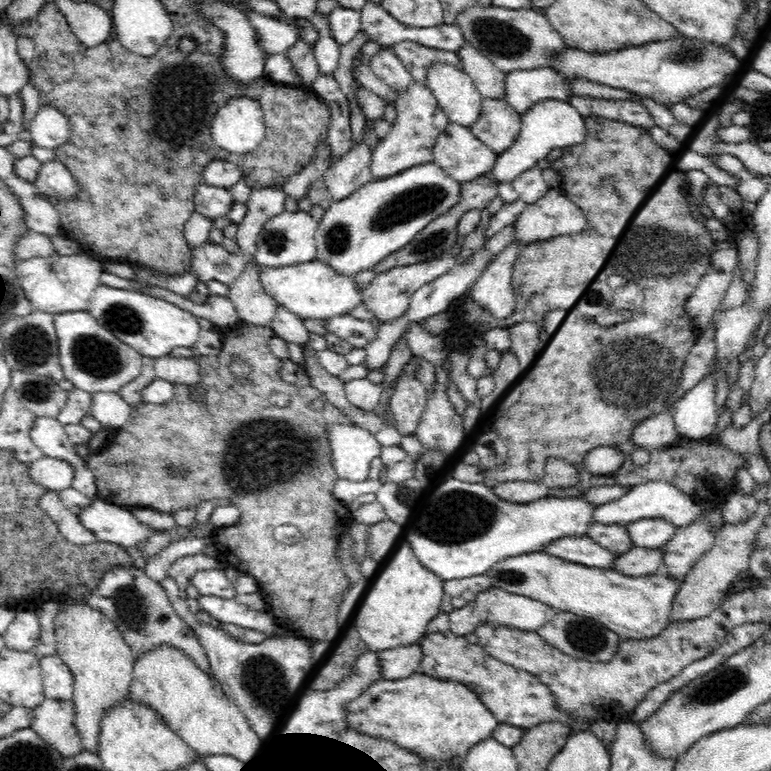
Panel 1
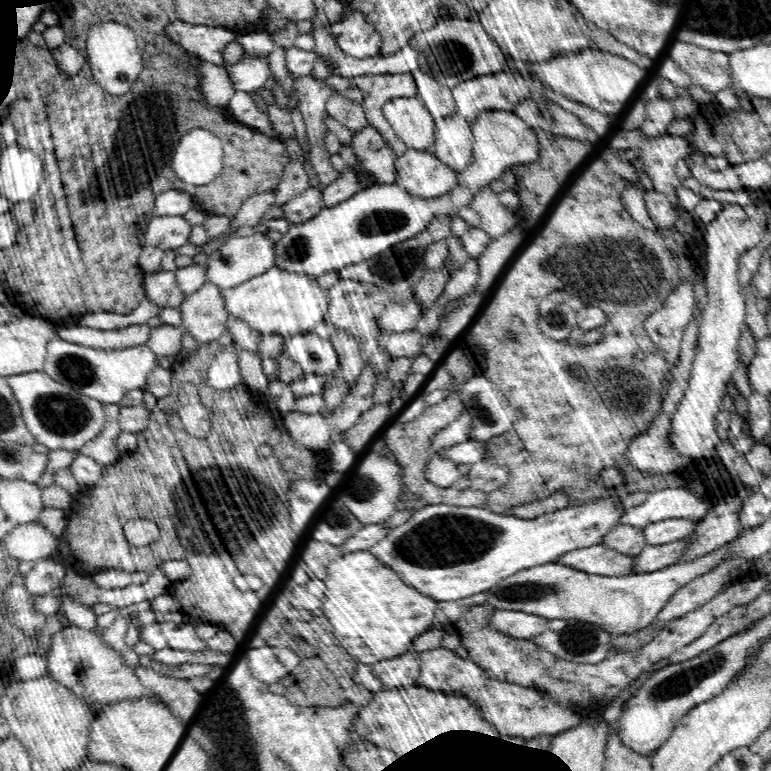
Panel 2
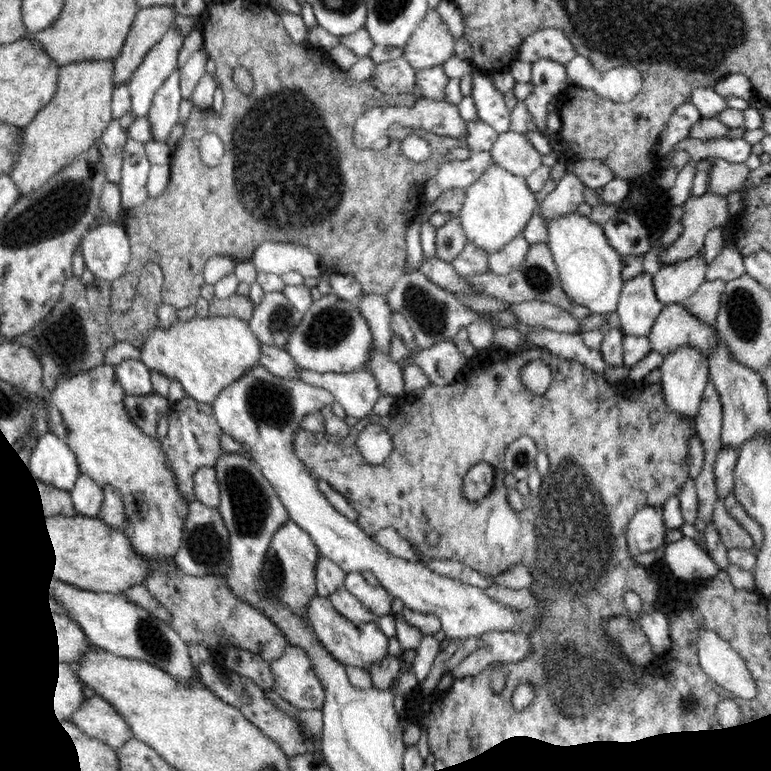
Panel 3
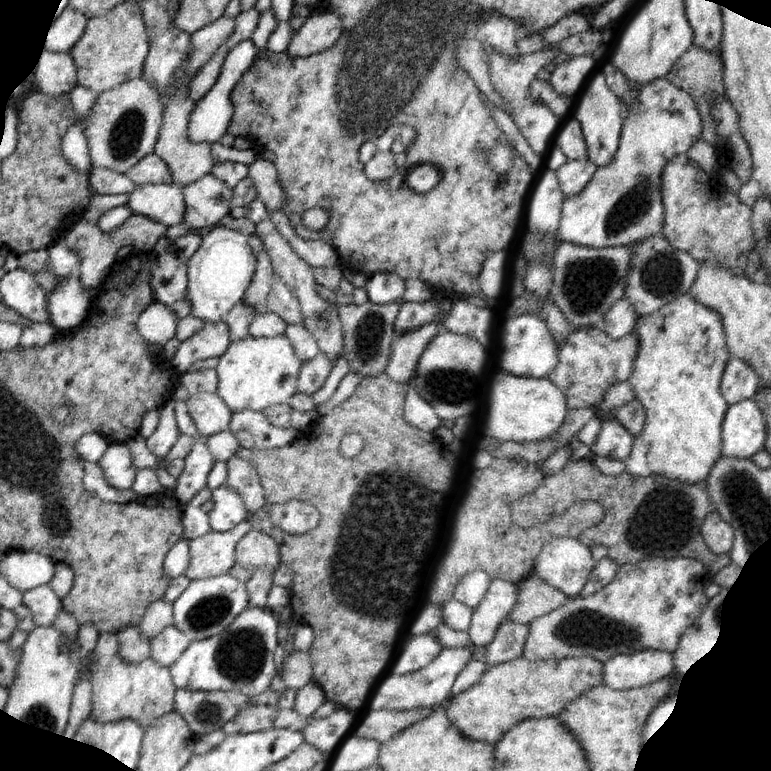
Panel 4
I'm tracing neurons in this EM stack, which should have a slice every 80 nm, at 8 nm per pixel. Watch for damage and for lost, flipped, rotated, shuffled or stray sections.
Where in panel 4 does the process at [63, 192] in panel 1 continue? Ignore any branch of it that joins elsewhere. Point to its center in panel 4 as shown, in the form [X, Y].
[45, 604]

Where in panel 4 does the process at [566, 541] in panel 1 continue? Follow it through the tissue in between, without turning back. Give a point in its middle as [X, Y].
[620, 205]

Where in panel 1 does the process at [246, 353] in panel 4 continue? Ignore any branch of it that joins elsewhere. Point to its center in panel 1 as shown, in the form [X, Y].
[311, 291]

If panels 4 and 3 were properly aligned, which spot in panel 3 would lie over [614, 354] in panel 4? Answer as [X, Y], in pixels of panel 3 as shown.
[194, 458]

